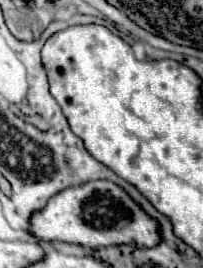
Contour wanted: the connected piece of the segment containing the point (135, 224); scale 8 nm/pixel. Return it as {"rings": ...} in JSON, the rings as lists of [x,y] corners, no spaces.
{"rings":[[[108,179],[88,181],[56,193],[44,209],[32,213],[30,233],[48,245],[70,243],[86,249],[102,249],[124,243],[136,243],[136,247],[156,247],[162,239],[158,219],[150,217],[120,185]]]}

